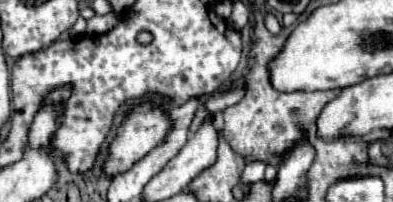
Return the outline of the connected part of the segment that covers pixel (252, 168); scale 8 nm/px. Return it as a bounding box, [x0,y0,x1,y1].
[242,163,264,185]

